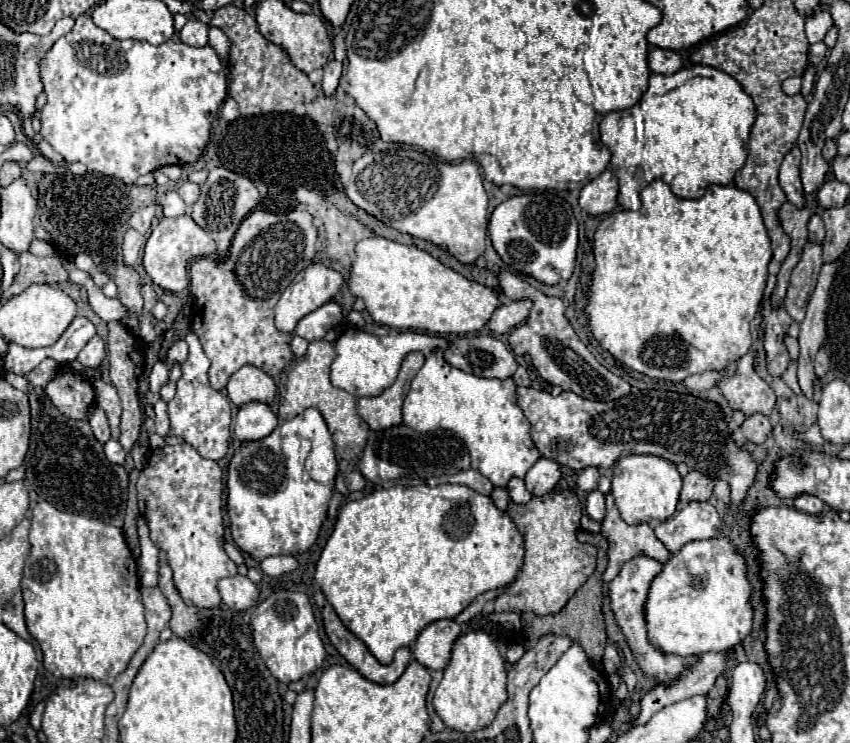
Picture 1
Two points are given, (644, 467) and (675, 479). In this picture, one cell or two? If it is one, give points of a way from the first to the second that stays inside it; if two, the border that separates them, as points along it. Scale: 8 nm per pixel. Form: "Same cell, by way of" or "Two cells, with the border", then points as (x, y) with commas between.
Same cell, by way of (660, 469)

